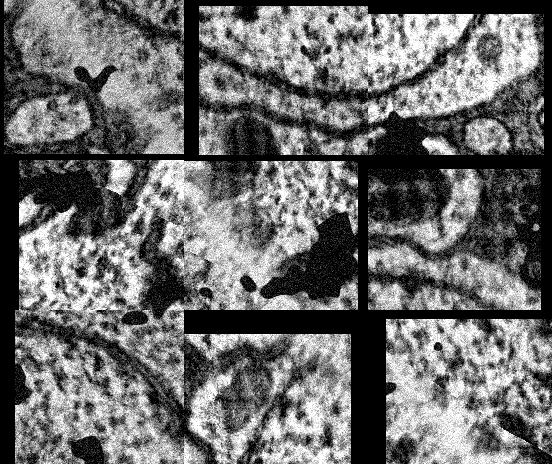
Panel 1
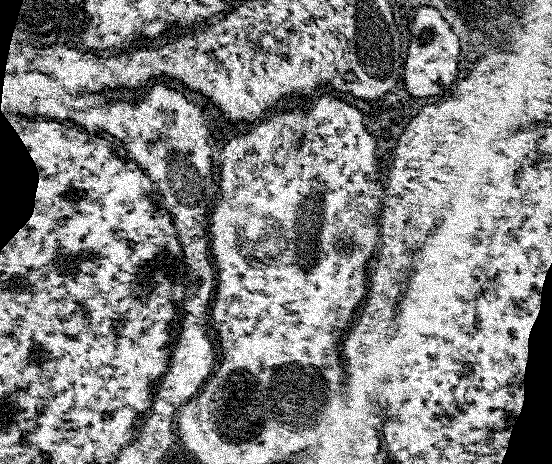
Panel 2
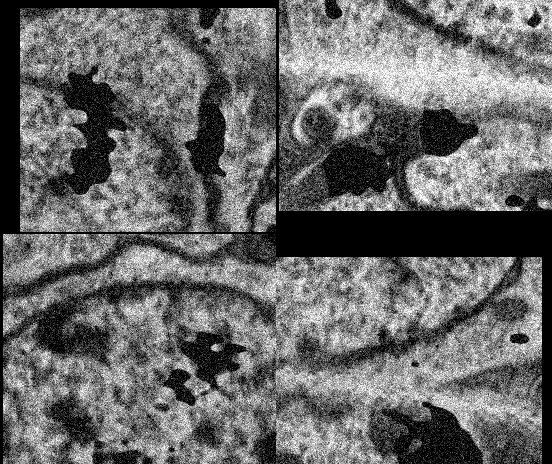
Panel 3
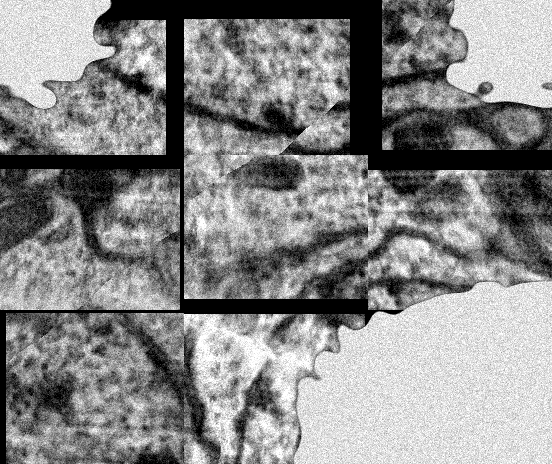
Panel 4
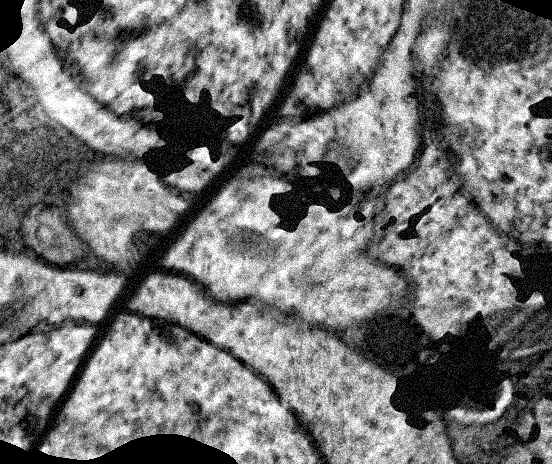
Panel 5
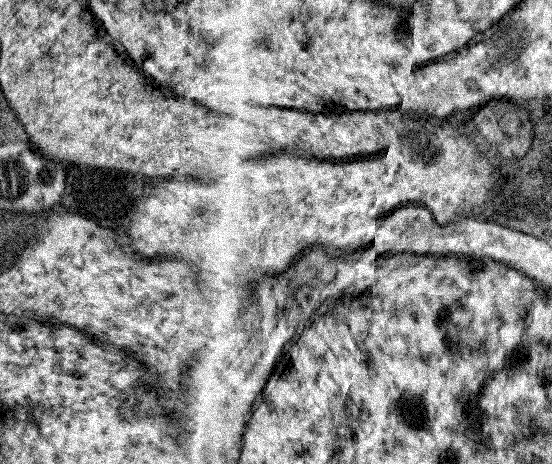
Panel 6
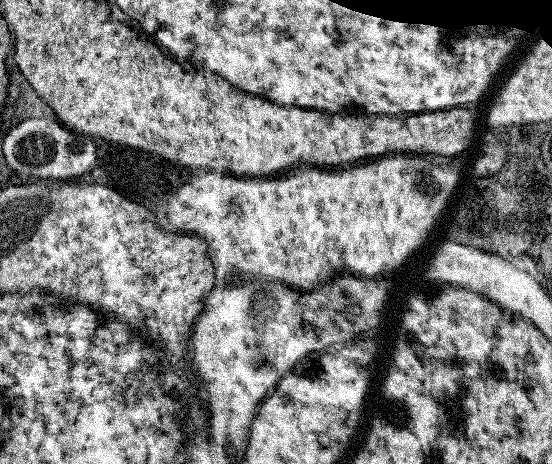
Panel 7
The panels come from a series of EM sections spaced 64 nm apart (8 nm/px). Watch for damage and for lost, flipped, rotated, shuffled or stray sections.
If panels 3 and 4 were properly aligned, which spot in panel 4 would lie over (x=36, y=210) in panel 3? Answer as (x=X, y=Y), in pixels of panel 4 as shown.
(x=32, y=425)

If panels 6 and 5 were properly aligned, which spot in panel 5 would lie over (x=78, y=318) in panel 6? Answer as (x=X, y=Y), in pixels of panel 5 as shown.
(x=481, y=236)

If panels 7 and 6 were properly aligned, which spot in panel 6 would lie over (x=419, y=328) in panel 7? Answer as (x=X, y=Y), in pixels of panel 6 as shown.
(x=455, y=304)

